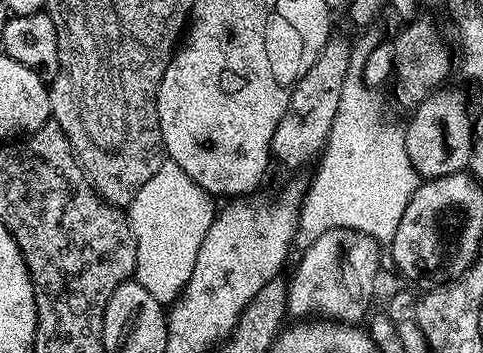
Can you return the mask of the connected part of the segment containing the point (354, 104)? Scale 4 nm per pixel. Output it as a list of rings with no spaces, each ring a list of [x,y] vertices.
[[[374,29],[367,30],[363,35],[366,36],[358,44],[353,44],[348,77],[344,77],[344,93],[340,93],[340,109],[336,109],[336,121],[317,160],[318,172],[315,173],[310,187],[308,183],[302,197],[297,237],[297,242],[302,245],[316,241],[316,237],[334,227],[343,227],[363,231],[377,241],[379,248],[389,248],[392,237],[396,237],[396,229],[400,229],[404,209],[408,209],[408,201],[412,201],[412,193],[420,182],[412,161],[408,161],[405,130],[386,120],[386,107],[382,104],[381,93],[373,91],[362,76],[366,71],[366,62],[371,62],[374,50],[380,46],[380,39]]]

